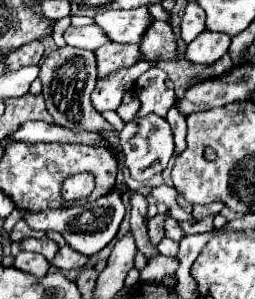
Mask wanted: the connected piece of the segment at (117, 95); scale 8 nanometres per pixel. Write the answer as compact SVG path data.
M139 61L123 71L115 71L103 79L97 81L97 87L91 95L93 107L97 111L117 111L119 101L123 99L123 95L133 87L135 79L147 71L151 65L155 65L153 61Z

